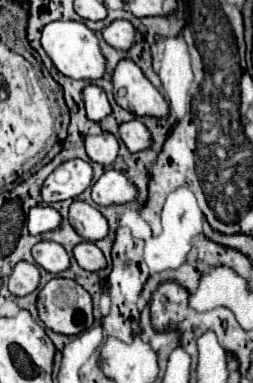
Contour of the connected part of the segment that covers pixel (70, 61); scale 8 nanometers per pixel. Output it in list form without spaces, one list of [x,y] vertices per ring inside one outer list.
[[[52,21],[42,29],[42,47],[52,59],[54,67],[72,79],[88,79],[96,81],[104,75],[104,57],[98,47],[98,39],[92,29],[88,29],[82,21]]]

